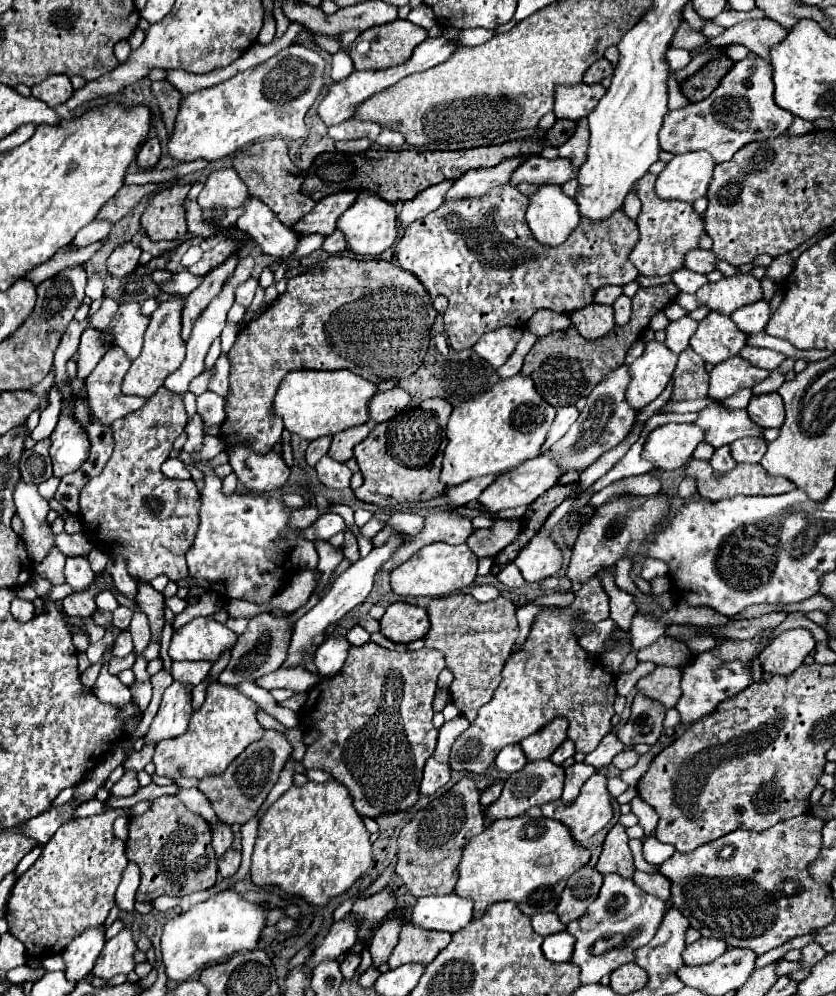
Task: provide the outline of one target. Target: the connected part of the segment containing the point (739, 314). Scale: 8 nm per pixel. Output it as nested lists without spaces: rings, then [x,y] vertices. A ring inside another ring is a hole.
[[[759,300],[755,304],[747,304],[739,310],[735,310],[731,314],[733,322],[739,326],[739,330],[743,330],[745,334],[753,334],[753,332],[761,332],[767,324],[771,316],[771,308],[767,300]]]

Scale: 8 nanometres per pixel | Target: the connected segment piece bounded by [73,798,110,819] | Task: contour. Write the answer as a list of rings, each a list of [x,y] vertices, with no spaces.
[[[95,798],[85,804],[81,805],[77,809],[73,819],[93,816],[95,814],[101,814],[101,813],[109,810],[109,808],[110,807],[108,806],[108,804],[106,802],[101,802]]]

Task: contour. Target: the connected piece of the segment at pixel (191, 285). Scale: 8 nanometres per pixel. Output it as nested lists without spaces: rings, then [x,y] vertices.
[[[179,272],[179,274],[173,274],[169,282],[157,284],[157,286],[159,286],[161,292],[187,296],[187,294],[191,294],[201,282],[203,282],[203,276],[195,276],[195,274],[189,274],[189,272]]]

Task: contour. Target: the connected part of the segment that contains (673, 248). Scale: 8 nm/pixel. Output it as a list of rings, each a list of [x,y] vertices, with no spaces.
[[[645,174],[637,184],[637,196],[641,198],[641,214],[637,216],[639,242],[629,254],[629,260],[635,264],[641,276],[667,276],[685,266],[685,254],[699,248],[699,238],[705,230],[703,218],[695,214],[689,202],[681,200],[663,200],[655,194],[655,176]]]

